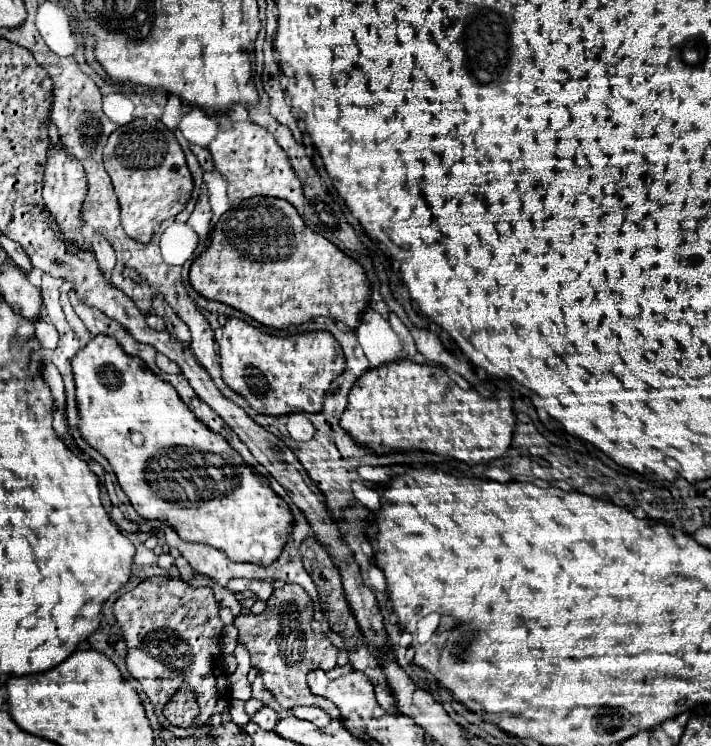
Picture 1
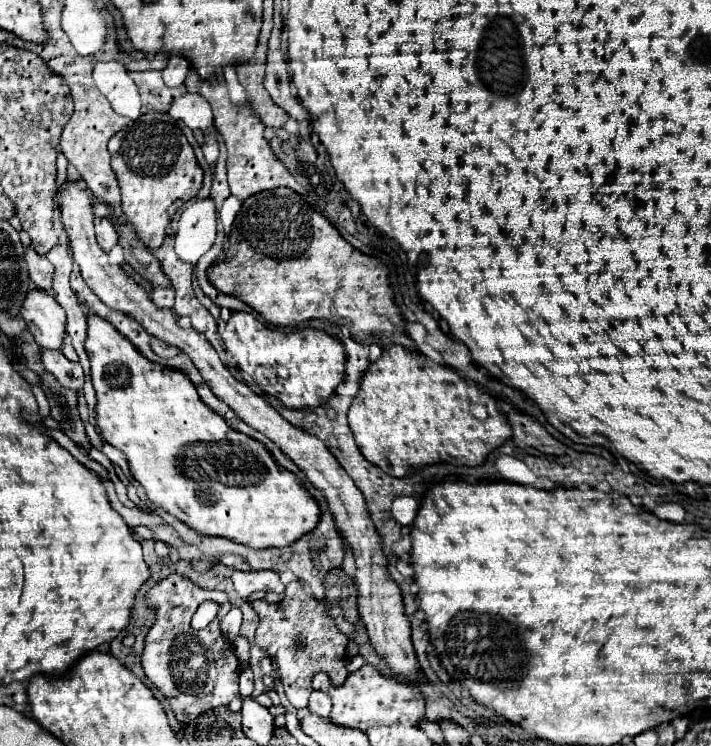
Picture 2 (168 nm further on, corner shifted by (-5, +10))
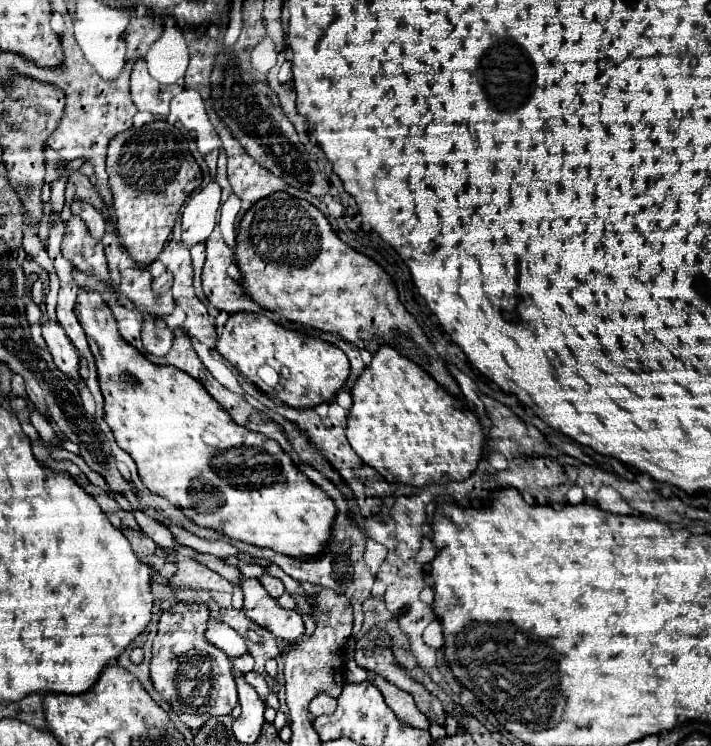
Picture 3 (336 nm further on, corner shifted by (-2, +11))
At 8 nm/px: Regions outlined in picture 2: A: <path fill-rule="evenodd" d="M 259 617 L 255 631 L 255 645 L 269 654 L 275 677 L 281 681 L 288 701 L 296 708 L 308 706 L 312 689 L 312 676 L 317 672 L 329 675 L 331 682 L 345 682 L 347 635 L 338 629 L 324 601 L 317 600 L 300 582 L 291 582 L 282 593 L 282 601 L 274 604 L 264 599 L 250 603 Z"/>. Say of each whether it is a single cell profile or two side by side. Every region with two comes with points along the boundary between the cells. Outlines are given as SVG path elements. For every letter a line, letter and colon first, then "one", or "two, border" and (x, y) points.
A: one

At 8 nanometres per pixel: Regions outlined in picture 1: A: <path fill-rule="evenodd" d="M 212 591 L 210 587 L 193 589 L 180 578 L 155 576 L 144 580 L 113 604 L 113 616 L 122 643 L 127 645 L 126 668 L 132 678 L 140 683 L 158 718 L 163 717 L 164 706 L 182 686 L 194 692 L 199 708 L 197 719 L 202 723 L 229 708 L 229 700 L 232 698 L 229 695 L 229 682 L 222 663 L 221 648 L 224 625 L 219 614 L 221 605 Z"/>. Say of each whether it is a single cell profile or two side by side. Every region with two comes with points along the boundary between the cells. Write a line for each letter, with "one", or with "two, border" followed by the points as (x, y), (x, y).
A: one

